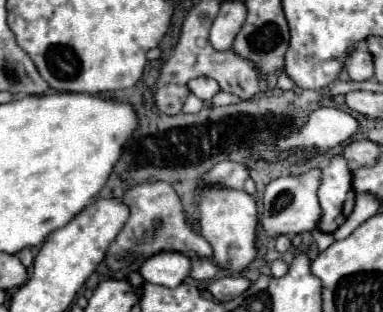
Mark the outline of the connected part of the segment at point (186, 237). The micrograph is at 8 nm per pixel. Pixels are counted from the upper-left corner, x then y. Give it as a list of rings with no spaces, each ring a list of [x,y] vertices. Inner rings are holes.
[[[163,181],[143,183],[139,187],[129,189],[123,195],[123,201],[129,205],[131,215],[129,215],[129,221],[125,223],[125,227],[119,231],[119,235],[115,237],[115,241],[107,249],[105,261],[111,269],[129,267],[133,261],[149,257],[151,253],[159,253],[159,251],[195,251],[199,257],[211,257],[213,255],[207,239],[203,239],[201,235],[193,233],[187,227],[181,199],[169,183],[163,183]],[[155,221],[163,221],[163,223],[155,233],[149,233],[149,227]]]

